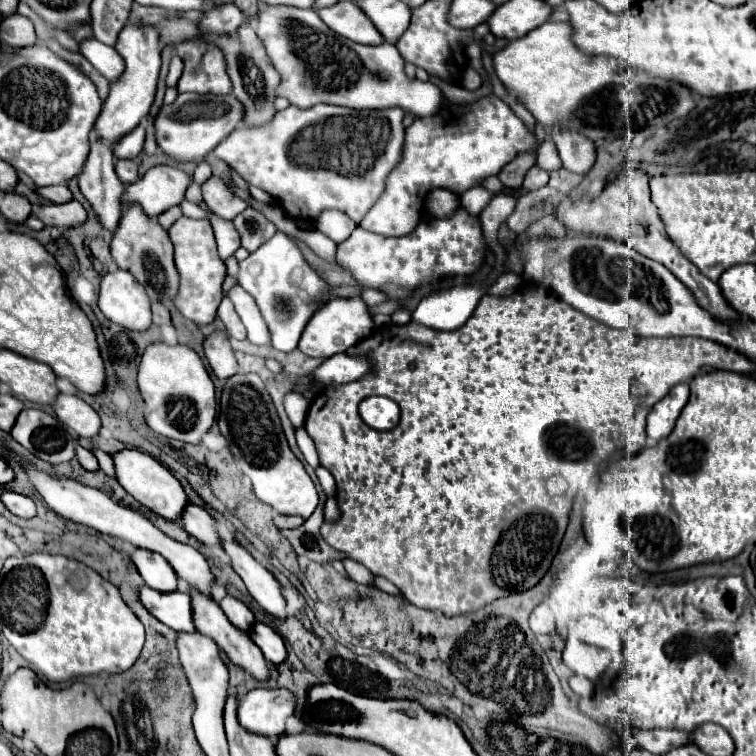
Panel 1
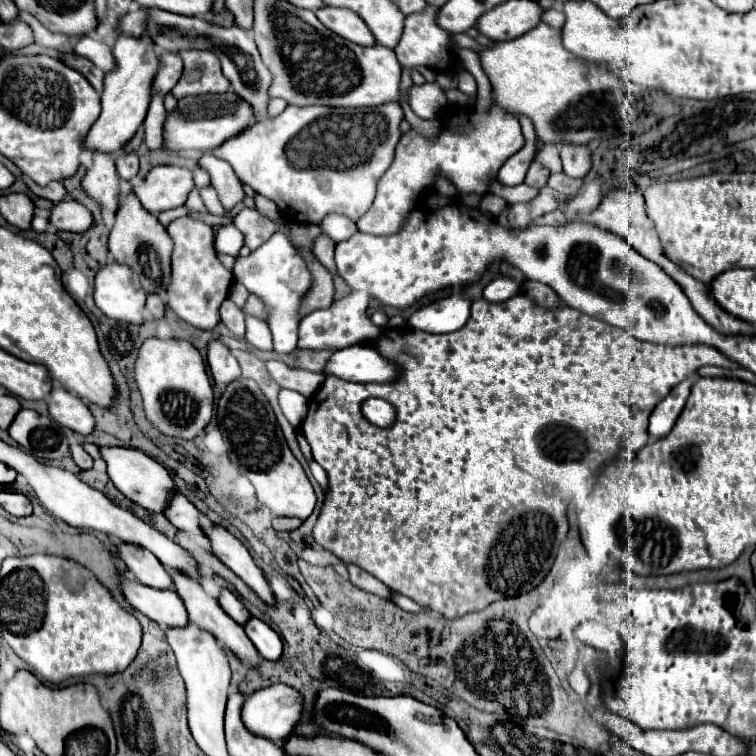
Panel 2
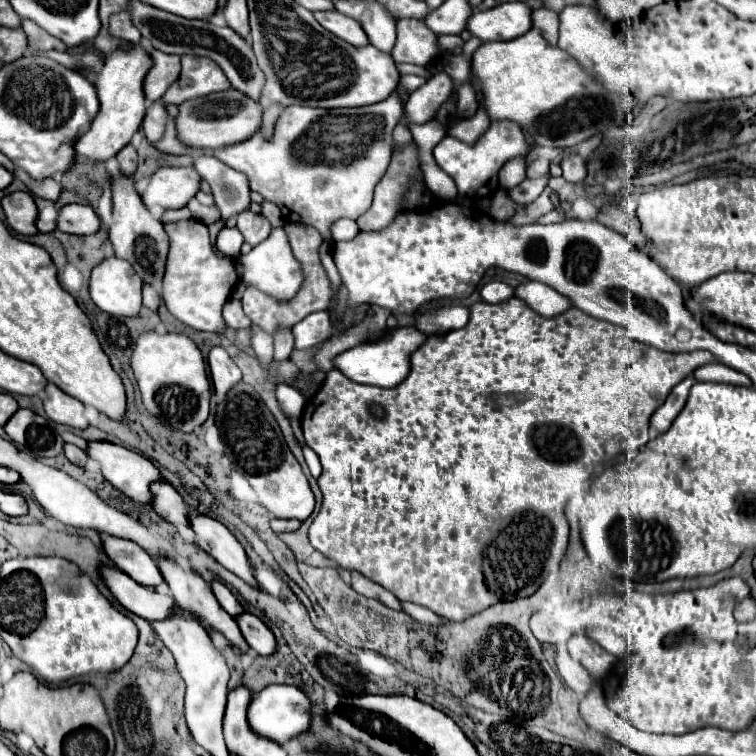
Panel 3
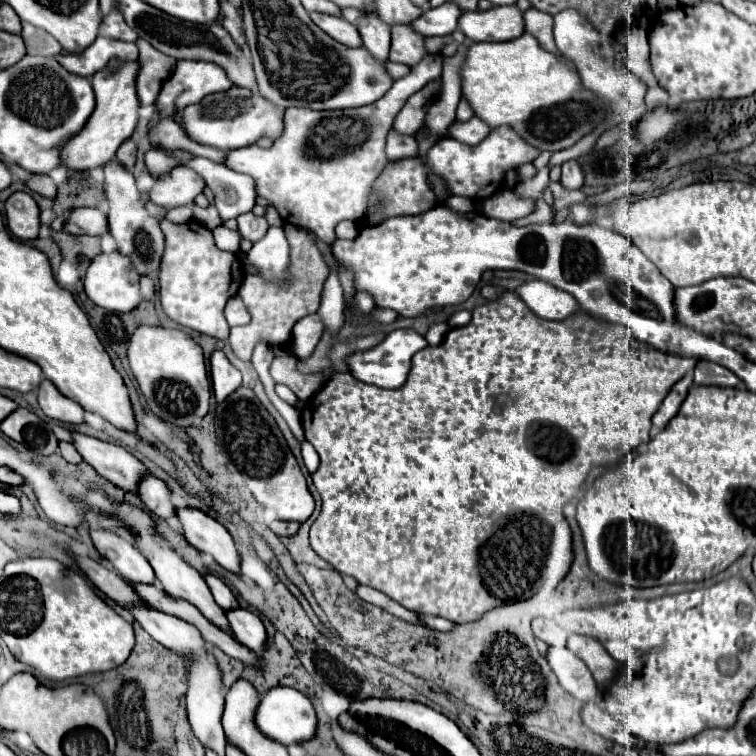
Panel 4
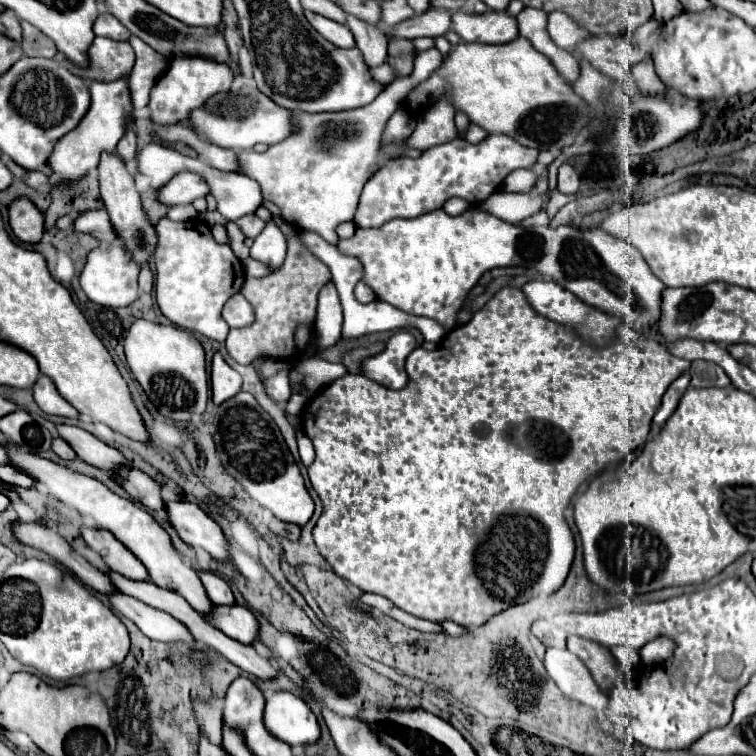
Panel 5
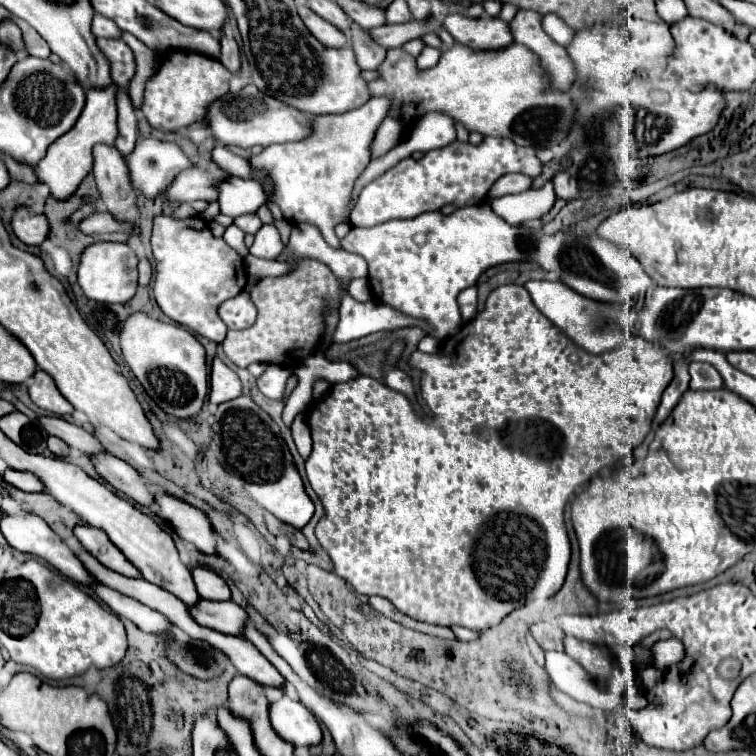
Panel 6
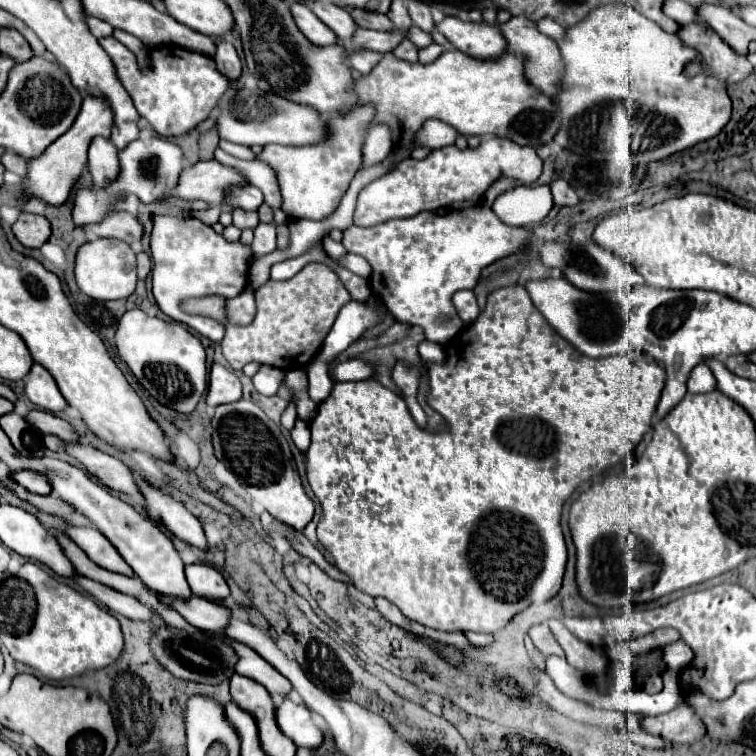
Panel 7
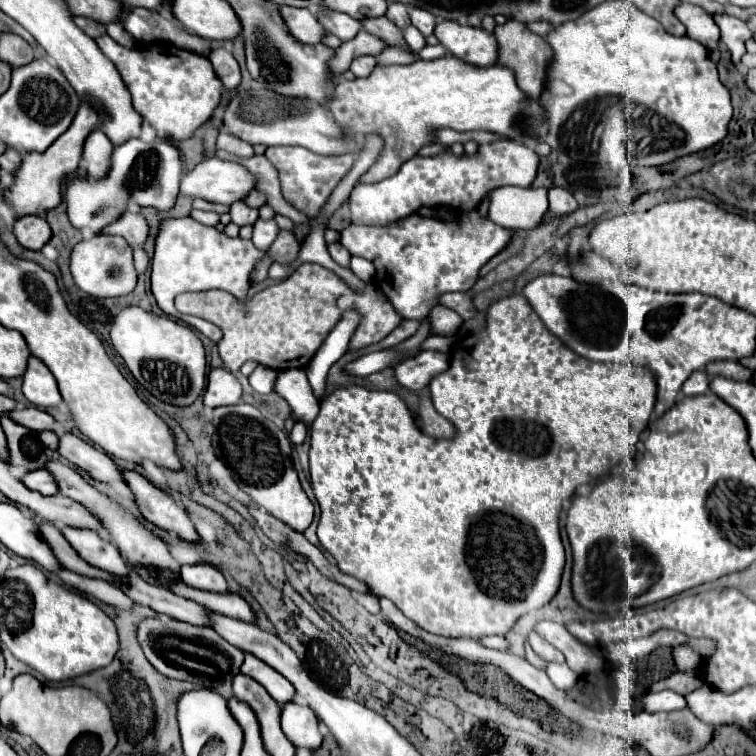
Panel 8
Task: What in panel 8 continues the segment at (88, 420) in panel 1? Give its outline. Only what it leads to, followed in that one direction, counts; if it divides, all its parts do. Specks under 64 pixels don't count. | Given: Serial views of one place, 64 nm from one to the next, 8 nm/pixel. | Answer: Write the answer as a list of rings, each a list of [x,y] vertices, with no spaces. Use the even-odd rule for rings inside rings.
[[[34,356],[28,360],[22,392],[38,408],[54,408],[62,402],[58,386],[54,384],[54,376],[50,376],[50,370],[42,366],[42,360]]]

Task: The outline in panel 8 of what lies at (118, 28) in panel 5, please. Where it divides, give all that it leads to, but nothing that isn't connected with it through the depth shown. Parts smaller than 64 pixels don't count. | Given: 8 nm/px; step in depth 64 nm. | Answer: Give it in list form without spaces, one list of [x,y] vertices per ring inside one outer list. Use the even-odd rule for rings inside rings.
[[[76,16],[76,24],[78,24],[88,36],[92,36],[92,38],[98,38],[100,34],[102,34],[102,36],[106,34],[106,26],[100,24],[100,22],[94,22],[94,20],[90,20],[90,18],[80,18],[80,16]]]

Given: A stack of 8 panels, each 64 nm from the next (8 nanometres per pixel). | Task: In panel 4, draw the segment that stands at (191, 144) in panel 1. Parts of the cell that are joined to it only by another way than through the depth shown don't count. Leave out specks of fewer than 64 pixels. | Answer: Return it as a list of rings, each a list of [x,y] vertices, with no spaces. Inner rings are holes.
[[[232,86],[226,92],[216,92],[202,98],[198,104],[190,104],[182,110],[182,130],[190,140],[206,146],[214,146],[218,150],[234,150],[244,148],[258,142],[262,136],[276,140],[282,132],[282,110],[278,110],[272,102],[262,98],[258,92],[250,92],[244,88]]]

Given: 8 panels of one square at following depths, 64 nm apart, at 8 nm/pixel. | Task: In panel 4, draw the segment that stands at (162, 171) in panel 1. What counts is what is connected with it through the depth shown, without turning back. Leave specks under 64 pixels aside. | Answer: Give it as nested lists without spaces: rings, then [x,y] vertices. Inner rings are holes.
[[[178,166],[170,170],[166,176],[158,176],[154,186],[150,188],[148,196],[150,202],[164,206],[164,208],[176,208],[192,204],[194,198],[204,190],[204,180],[186,166]]]

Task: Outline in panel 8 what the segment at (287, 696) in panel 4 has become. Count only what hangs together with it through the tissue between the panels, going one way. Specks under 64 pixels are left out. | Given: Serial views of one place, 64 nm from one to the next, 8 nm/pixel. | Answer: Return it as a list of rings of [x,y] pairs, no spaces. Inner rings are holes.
[[[294,702],[282,704],[280,724],[284,734],[292,740],[296,748],[304,746],[310,750],[320,748],[322,734],[318,730],[318,718],[308,706],[298,706]]]

